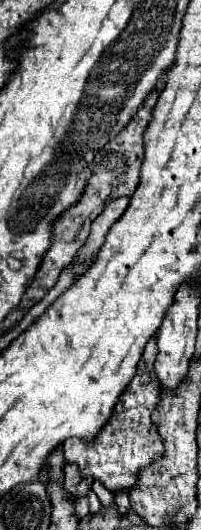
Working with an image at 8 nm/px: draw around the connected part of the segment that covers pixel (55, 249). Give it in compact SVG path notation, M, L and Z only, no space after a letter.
M157 92L151 94L151 98L147 98L147 102L143 102L143 106L139 108L139 112L135 114L135 118L129 122L129 126L119 134L119 138L115 138L115 142L109 142L97 156L95 156L95 164L93 164L93 174L91 174L91 182L87 184L87 190L83 192L83 198L71 206L71 210L67 210L53 226L53 244L49 248L49 252L43 258L43 264L39 266L39 272L35 274L35 280L31 282L21 306L31 300L35 296L35 302L39 302L57 282L61 270L73 260L73 256L77 254L77 250L85 244L87 236L91 234L91 222L103 212L103 208L107 206L109 200L121 198L121 196L131 196L139 184L139 172L141 172L141 164L143 164L143 132L147 130L149 122L151 122L151 112L155 108L157 102Z

